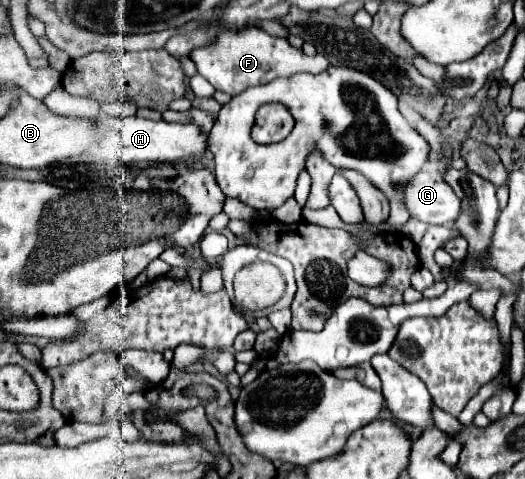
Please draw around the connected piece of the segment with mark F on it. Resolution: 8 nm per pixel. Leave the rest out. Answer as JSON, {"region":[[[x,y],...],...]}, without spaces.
{"region":[[[258,27],[240,31],[240,35],[220,35],[216,43],[210,43],[200,51],[192,51],[190,57],[196,63],[198,73],[206,77],[216,87],[216,91],[224,91],[228,95],[238,95],[250,85],[262,85],[276,77],[286,77],[300,71],[320,73],[328,67],[328,59],[324,55],[316,53],[310,57],[302,49],[290,45],[288,39],[272,37]]]}

